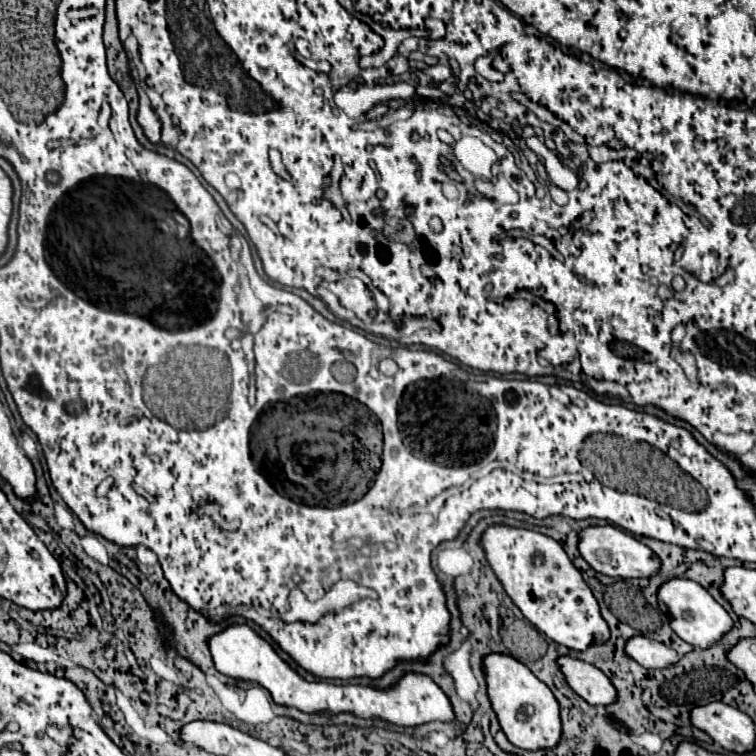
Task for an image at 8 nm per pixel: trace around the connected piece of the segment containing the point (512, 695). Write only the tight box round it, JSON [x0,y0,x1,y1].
[482,653,562,751]

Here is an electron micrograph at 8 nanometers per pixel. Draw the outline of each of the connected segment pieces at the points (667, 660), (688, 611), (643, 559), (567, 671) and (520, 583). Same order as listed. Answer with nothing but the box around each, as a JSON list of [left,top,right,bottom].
[[624,635,678,669],[656,577,732,649],[578,525,660,577],[556,655,616,705],[480,523,610,651]]

